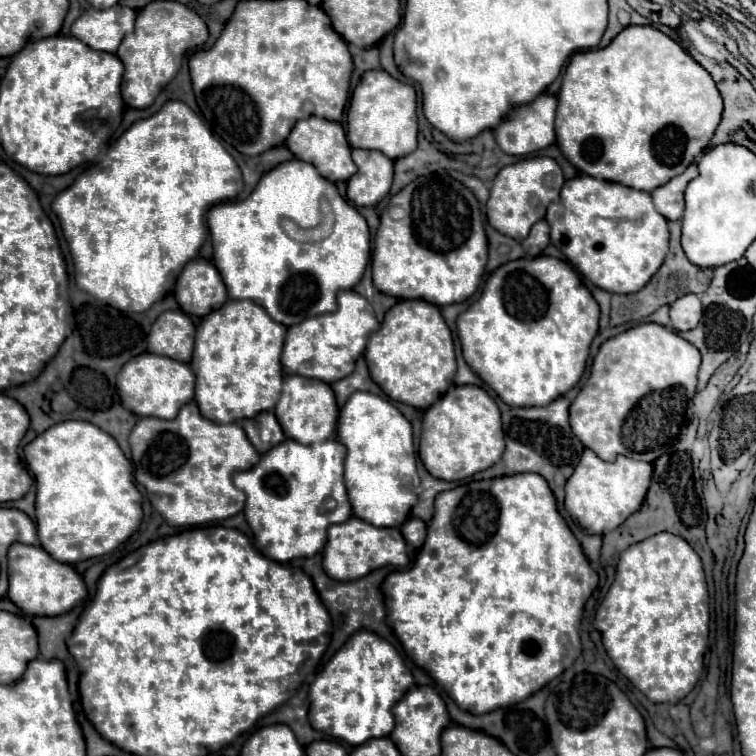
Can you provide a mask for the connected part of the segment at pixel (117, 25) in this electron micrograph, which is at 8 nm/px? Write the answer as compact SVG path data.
M114 5L110 9L88 9L72 25L72 35L94 51L116 53L122 39L134 31L136 11Z

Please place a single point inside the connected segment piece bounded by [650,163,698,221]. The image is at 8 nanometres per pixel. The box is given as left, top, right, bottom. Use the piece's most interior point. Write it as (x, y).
(669, 199)

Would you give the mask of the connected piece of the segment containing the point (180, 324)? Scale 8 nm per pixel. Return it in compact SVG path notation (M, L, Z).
M182 311L162 313L148 335L148 353L166 355L180 363L190 363L194 349L194 323Z

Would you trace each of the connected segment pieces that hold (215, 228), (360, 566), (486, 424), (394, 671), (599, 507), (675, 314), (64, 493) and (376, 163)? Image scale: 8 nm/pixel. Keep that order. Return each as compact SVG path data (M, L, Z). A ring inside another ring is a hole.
M298 159L286 161L268 171L244 201L214 205L208 215L208 229L214 245L212 263L218 267L230 299L250 299L264 307L268 315L290 327L310 315L336 311L336 293L352 289L370 259L370 231L358 209L340 197L334 183L322 179L314 165ZM294 193L322 193L334 213L330 237L298 243L290 239L278 223L282 203L290 203Z
M350 517L340 525L328 527L328 543L324 549L324 571L338 581L354 581L368 575L384 565L406 567L408 565L408 545L404 545L402 533L396 527L374 527L362 519ZM406 553L406 563L404 563Z
M454 385L438 403L426 409L420 437L420 459L436 479L460 481L480 473L502 457L504 433L501 412L494 399L480 387Z
M358 631L340 647L340 651L322 667L322 671L312 681L310 693L308 693L310 723L316 731L342 739L350 745L364 743L366 739L388 737L394 729L394 715L390 711L392 711L394 703L398 703L398 699L402 699L402 695L412 687L412 683L414 683L412 673L404 665L396 647L392 647L388 641L384 641L382 637L378 637L370 631Z
M586 449L574 475L566 481L566 511L582 527L586 535L604 535L620 527L636 513L646 497L652 479L652 465L618 455L616 461L602 461L594 451Z
M684 295L670 305L670 319L676 331L690 331L702 319L702 303L698 295Z
M84 420L52 425L24 447L24 460L36 483L36 525L44 551L60 563L78 563L106 555L138 531L142 521L142 495L134 483L134 469L118 443L100 427Z
M352 149L352 159L358 171L348 181L346 191L348 199L356 207L378 205L390 191L394 161L382 155L380 151L364 151L364 149Z

